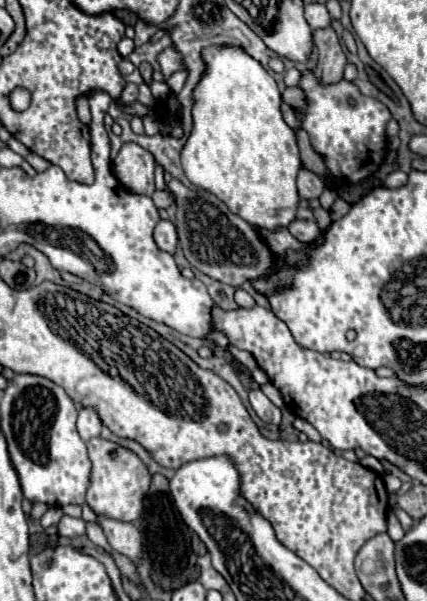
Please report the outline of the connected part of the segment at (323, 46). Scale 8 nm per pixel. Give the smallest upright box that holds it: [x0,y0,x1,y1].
[315,27,345,83]

